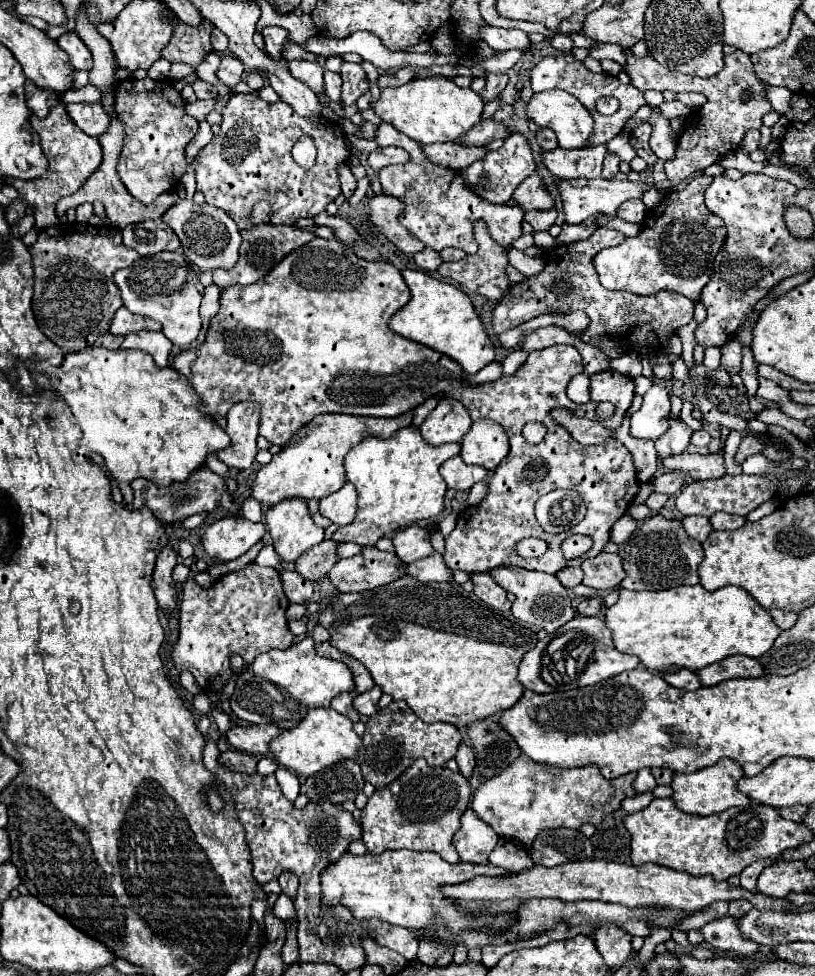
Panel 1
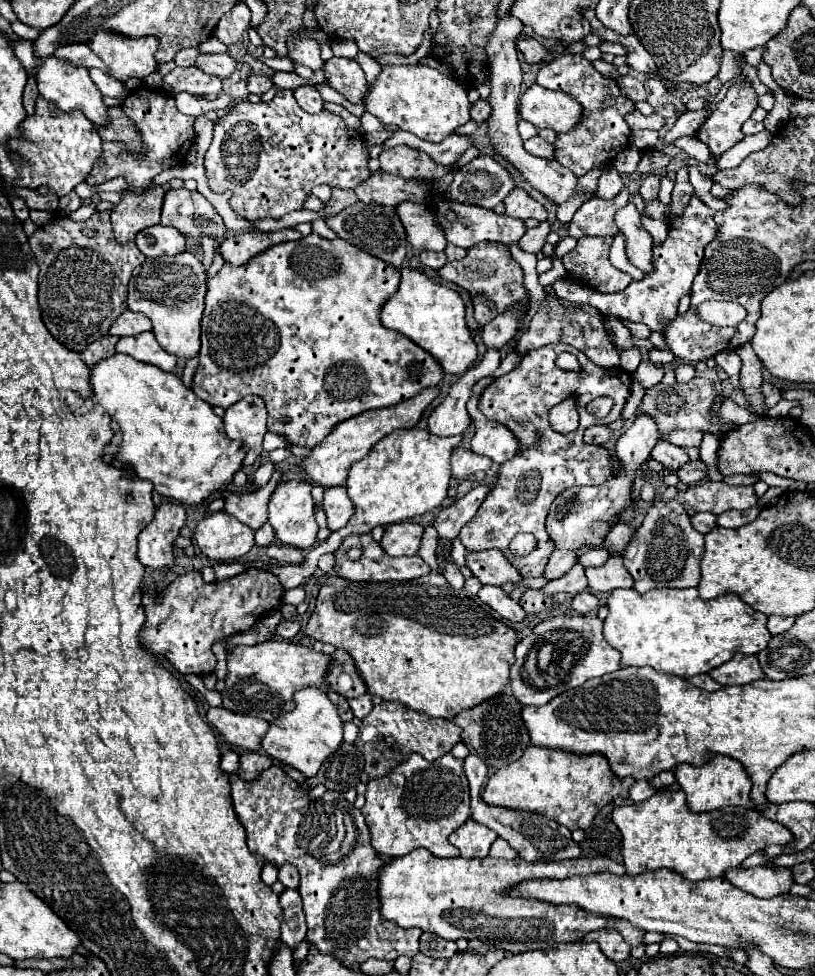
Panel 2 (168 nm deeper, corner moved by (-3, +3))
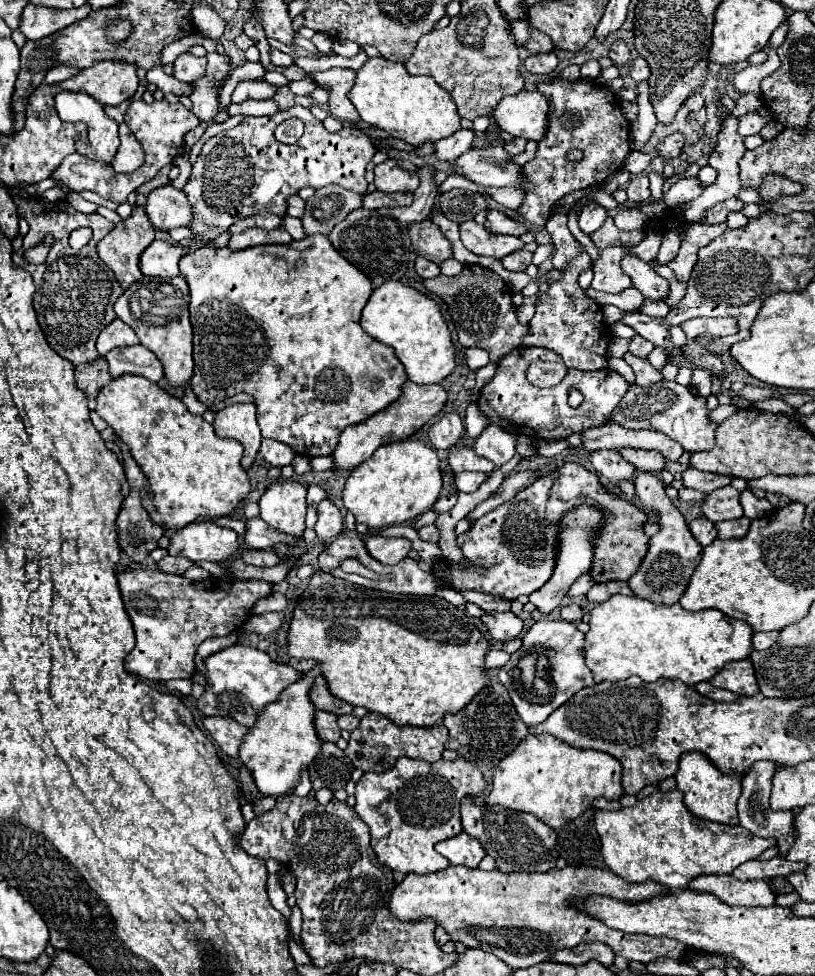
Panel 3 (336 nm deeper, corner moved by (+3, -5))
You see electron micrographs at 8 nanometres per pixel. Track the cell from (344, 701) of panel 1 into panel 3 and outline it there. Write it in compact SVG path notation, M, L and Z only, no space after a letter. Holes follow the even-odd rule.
M317 711L315 715L315 727L323 741L337 741L341 737L341 729L337 725L337 715L331 715L327 711Z

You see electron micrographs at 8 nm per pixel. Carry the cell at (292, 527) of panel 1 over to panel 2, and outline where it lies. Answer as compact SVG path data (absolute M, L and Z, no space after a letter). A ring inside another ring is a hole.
M291 479L279 483L279 487L273 491L269 499L269 525L275 529L275 535L283 545L309 549L317 541L317 531L319 531L313 515L311 483L303 479Z

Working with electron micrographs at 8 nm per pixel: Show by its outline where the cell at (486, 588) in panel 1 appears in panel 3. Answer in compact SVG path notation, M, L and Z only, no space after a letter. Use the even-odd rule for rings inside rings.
M505 611L505 613L483 613L481 621L487 625L491 637L497 639L497 641L517 639L521 629L523 629L523 621L517 615L513 615L511 611Z

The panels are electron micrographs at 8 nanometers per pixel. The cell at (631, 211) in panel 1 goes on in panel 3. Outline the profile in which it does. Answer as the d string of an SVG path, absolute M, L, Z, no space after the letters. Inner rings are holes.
M629 247L627 249L627 255L623 255L621 259L621 267L623 271L631 277L633 281L633 287L637 287L645 299L667 299L669 295L669 281L659 277L649 265L647 261L639 259L637 255L631 255Z

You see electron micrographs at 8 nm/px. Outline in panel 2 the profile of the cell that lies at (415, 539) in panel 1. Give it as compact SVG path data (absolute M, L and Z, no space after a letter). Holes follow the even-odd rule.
M411 521L393 523L385 529L385 535L381 539L381 547L391 557L403 557L403 555L415 555L421 543L423 527Z

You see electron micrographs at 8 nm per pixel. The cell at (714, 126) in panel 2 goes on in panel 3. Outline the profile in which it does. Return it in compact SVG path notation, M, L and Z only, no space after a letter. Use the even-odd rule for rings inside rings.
M727 115L727 117L721 121L721 129L719 129L719 135L717 135L717 143L715 143L715 149L713 149L713 153L711 153L711 157L709 157L709 165L715 167L717 173L719 173L717 181L715 181L713 185L709 185L709 187L703 191L701 197L697 197L697 199L693 199L691 203L681 205L681 207L675 209L675 213L677 213L681 219L685 219L685 223L695 223L695 221L703 219L703 213L707 213L715 203L721 203L721 201L725 201L725 199L737 197L737 193L739 193L739 189L741 189L741 187L739 187L739 159L741 159L743 153L745 153L743 137L737 133L737 123L739 123L739 119L737 119L735 115Z

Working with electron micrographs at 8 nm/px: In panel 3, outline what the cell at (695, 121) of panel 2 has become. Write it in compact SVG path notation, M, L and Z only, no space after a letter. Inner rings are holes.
M633 175L631 177L631 181L627 183L627 197L633 203L641 203L641 201L647 201L651 197L647 175Z

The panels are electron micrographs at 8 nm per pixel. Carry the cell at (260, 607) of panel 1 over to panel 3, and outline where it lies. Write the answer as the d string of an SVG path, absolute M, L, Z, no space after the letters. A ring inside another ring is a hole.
M123 571L117 575L125 609L133 621L137 643L127 655L125 669L151 681L191 679L195 673L195 651L209 637L237 633L249 619L253 605L273 589L267 581L207 579L189 581L183 575L163 571Z

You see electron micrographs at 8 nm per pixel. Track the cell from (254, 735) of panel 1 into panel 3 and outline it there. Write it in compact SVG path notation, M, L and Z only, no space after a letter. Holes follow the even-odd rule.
M205 717L203 725L211 733L211 737L217 741L223 753L227 753L229 757L239 755L239 745L243 743L243 737L247 735L249 727L239 725L225 717Z

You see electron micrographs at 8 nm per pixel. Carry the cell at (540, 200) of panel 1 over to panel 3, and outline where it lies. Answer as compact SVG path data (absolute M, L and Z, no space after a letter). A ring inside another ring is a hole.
M491 209L487 213L487 223L485 227L493 233L501 233L501 235L515 235L515 237L521 237L523 233L527 233L527 227L515 219L511 219L509 215L505 215L503 211L497 211L497 209Z

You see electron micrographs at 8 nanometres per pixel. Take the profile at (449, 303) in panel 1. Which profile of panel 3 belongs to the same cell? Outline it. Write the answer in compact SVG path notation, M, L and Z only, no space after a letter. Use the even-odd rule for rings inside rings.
M387 281L373 291L363 309L361 327L377 341L395 349L395 355L405 365L409 381L413 383L439 383L457 367L455 345L439 303L401 281Z

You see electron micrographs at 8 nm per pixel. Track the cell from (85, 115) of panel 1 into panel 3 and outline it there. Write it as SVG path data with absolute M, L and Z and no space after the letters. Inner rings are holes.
M127 123L119 125L119 151L115 153L115 159L111 161L111 167L117 173L133 173L141 167L145 155L143 155L143 147L139 147L139 141L135 139L135 135L131 135L131 129L127 127Z

